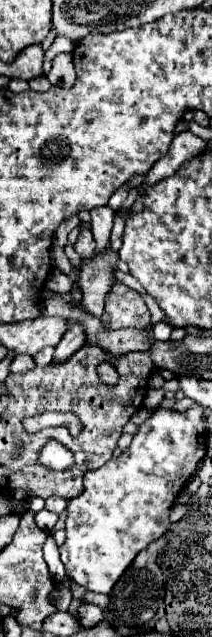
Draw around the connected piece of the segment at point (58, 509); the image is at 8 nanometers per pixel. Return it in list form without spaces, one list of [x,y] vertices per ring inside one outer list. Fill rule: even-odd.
[[[54,495],[54,497],[48,497],[48,499],[46,499],[46,509],[52,511],[52,513],[58,513],[58,515],[60,515],[60,513],[66,509],[66,503],[68,503],[68,501],[66,501],[64,497]]]

